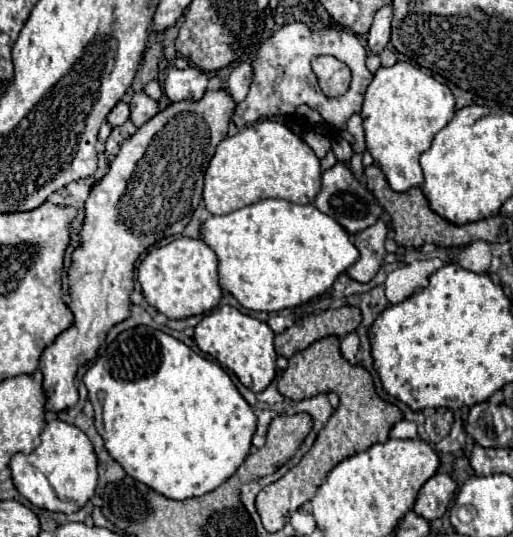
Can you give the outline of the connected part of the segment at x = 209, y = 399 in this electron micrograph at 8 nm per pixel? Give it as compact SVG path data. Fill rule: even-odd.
M135 327L135 329L127 329L123 333L119 333L105 349L105 353L101 357L95 359L95 363L87 369L87 373L83 375L83 383L89 391L89 401L95 409L95 427L97 427L97 433L103 437L105 441L105 449L109 451L109 455L125 469L125 473L129 477L133 477L135 481L139 483L145 483L147 487L151 487L153 491L165 495L167 499L173 499L173 501L183 501L183 499L191 499L191 497L201 497L213 489L217 489L223 481L227 481L237 469L239 465L245 461L247 453L249 453L249 447L251 447L251 437L255 433L255 423L257 423L257 417L255 413L251 411L249 403L239 395L237 387L233 385L231 377L227 375L225 369L219 367L219 363L215 361L209 361L205 359L203 355L197 355L195 351L191 351L185 343L177 341L175 337L163 333L163 331L157 331L153 327Z

